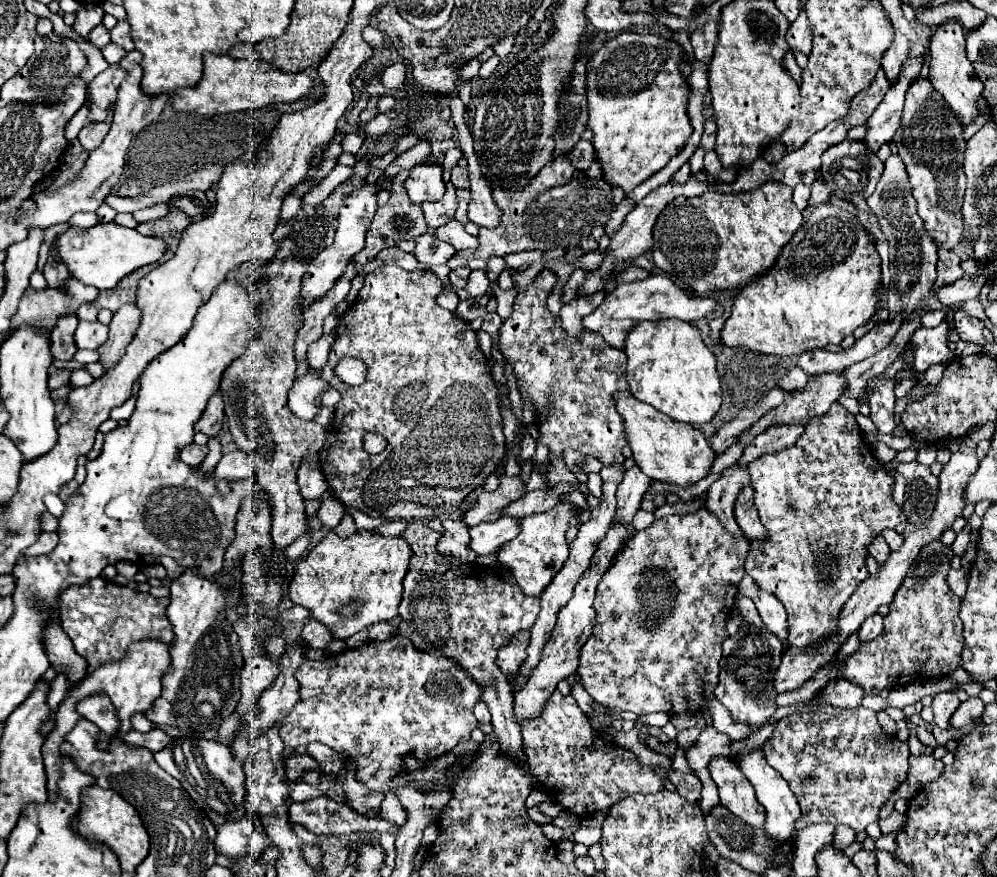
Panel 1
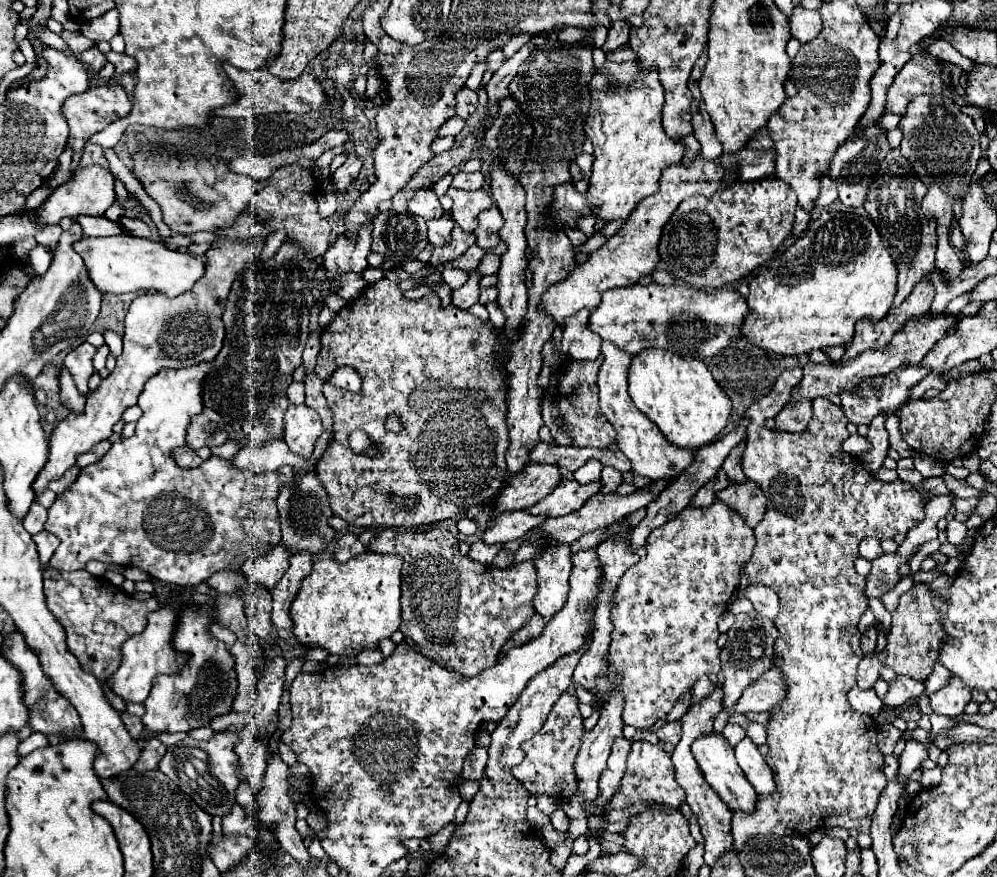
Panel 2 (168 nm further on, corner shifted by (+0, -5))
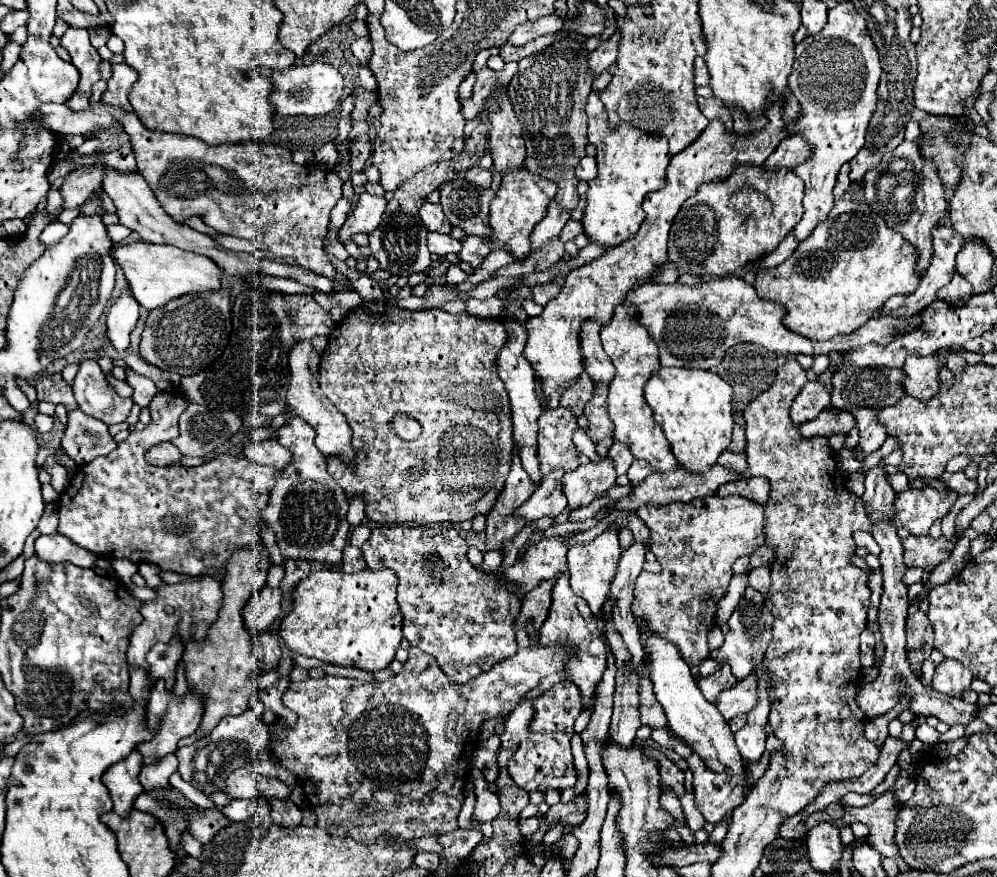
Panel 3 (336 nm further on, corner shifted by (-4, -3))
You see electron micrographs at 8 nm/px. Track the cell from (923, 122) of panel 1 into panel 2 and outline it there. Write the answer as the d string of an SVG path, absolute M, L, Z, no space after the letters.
M917 95L909 101L905 115L899 121L899 129L903 133L901 139L901 155L913 165L917 179L927 187L927 195L923 197L923 213L937 223L937 267L947 273L957 273L963 265L959 261L957 251L949 243L949 231L953 221L953 205L955 201L967 193L975 167L981 159L981 141L979 131L969 115L961 113L959 105L955 105L945 95Z

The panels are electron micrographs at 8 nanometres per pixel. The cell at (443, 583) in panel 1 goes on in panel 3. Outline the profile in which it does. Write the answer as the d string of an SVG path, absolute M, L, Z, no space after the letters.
M377 525L371 529L371 537L363 543L361 553L369 569L393 569L397 573L397 603L403 615L403 635L407 641L421 651L433 655L441 671L453 683L467 683L471 677L477 677L483 671L489 671L501 659L513 657L517 653L513 621L521 611L521 601L507 591L507 583L519 583L521 593L529 593L541 581L555 577L559 571L567 571L567 543L565 539L571 535L559 535L551 539L543 539L537 545L531 545L523 559L517 559L513 567L509 567L501 575L485 573L475 569L467 561L467 543L455 529L447 527L407 527L407 525Z

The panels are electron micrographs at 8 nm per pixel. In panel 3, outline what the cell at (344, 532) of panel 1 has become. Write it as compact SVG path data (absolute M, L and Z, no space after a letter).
M347 545L343 551L343 571L345 573L357 573L361 569L365 569L365 559L361 555L361 549Z

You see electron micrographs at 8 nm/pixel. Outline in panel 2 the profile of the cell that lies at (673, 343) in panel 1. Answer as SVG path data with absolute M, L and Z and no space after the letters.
M643 349L629 367L629 395L661 433L679 447L699 449L711 443L725 427L731 401L715 383L707 365L697 357L679 357L663 349Z

